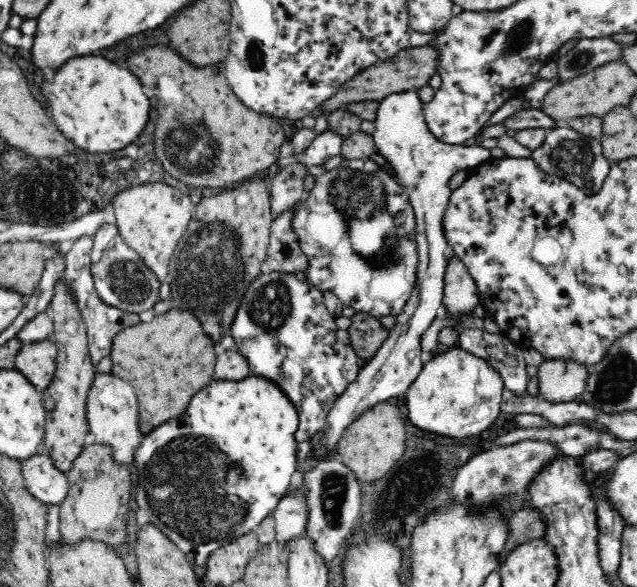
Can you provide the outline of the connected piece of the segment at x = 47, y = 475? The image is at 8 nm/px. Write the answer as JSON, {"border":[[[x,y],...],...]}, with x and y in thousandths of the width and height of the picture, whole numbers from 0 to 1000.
{"border":[[[69,767],[36,785],[33,804],[44,836],[69,859],[93,859],[107,840],[104,804]]]}

